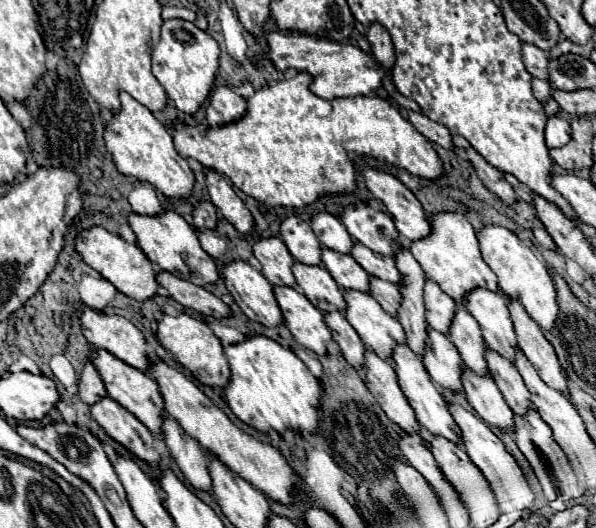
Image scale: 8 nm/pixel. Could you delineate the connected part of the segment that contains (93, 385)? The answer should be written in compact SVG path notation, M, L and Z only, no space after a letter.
M88 362L82 370L82 376L80 376L80 382L78 382L78 398L86 404L94 404L98 402L100 398L106 396L106 388L104 388L104 382L100 378L100 374L96 372L96 368Z

